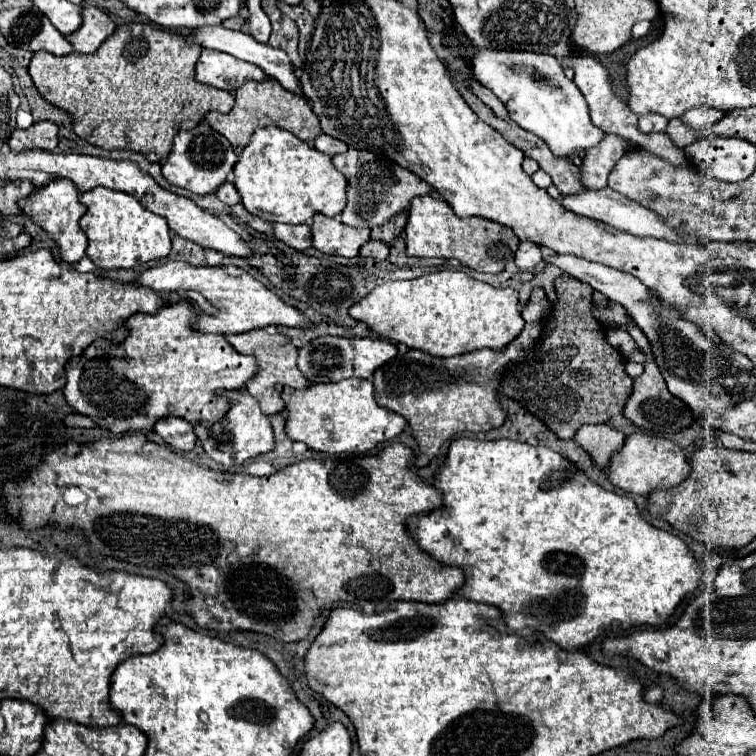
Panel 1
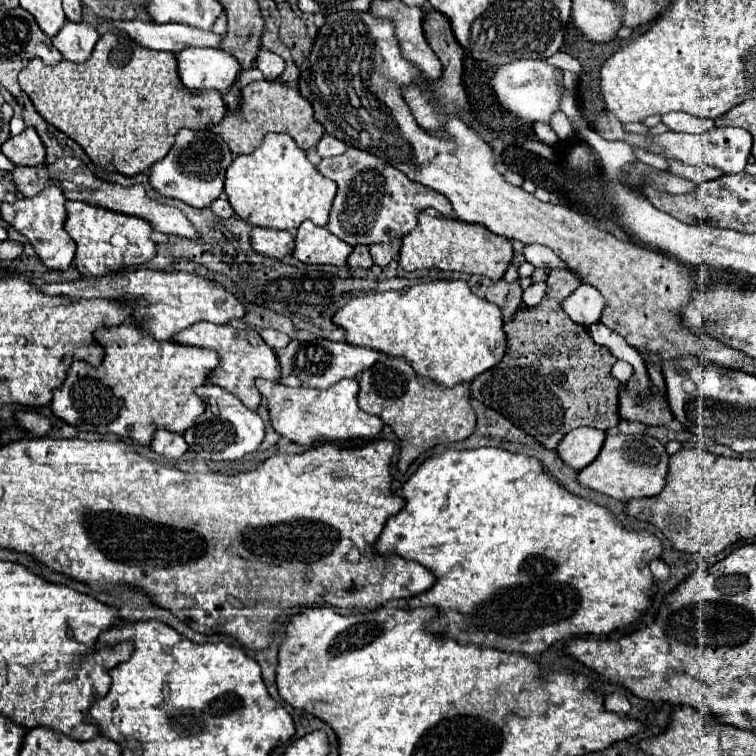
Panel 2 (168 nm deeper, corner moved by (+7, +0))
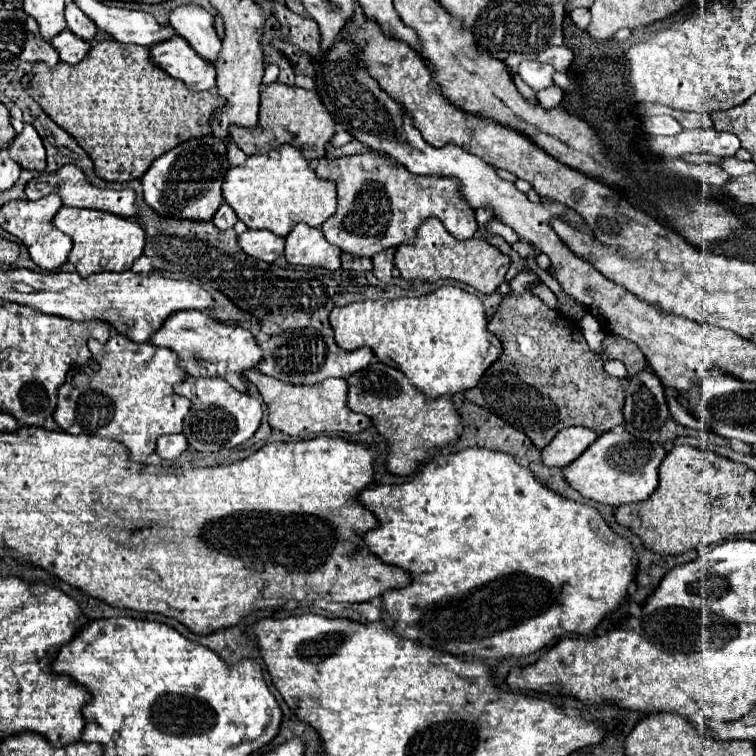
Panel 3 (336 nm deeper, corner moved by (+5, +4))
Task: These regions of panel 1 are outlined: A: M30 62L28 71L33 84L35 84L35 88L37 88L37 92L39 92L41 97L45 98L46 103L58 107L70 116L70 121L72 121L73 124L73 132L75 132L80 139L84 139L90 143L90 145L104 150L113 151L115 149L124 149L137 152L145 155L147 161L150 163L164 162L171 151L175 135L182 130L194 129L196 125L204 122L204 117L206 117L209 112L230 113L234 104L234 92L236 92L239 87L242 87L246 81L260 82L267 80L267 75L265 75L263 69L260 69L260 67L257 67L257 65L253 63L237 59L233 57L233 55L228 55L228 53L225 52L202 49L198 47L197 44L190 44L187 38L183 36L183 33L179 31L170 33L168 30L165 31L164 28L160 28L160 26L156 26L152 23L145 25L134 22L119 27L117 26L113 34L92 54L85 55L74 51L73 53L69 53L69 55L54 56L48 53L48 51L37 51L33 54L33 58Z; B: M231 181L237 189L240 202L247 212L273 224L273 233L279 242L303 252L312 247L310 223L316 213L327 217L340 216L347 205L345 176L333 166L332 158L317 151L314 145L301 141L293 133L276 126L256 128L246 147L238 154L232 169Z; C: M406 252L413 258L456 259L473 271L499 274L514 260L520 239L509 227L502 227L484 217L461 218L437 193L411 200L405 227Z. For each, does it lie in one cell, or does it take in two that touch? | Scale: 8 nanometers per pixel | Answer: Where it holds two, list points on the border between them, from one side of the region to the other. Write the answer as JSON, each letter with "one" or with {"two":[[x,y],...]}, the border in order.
{"A":{"two":[[202,49],[194,64],[194,78],[198,82],[228,90],[233,94]]},"B":{"two":[[273,224],[276,222],[292,224],[304,222],[309,224]]},"C":"one"}

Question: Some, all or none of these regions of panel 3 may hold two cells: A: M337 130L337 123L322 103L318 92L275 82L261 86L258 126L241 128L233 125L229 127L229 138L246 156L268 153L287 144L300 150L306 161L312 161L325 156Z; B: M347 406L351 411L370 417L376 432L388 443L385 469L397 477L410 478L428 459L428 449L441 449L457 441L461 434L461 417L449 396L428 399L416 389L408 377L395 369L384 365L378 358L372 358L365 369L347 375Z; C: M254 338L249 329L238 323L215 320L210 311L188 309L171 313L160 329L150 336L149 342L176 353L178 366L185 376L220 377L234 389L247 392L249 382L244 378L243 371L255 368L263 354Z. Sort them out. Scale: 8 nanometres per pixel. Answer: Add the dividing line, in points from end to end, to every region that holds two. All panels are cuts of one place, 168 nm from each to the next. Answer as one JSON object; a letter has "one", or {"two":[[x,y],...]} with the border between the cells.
{"A":"one","B":"one","C":"one"}

